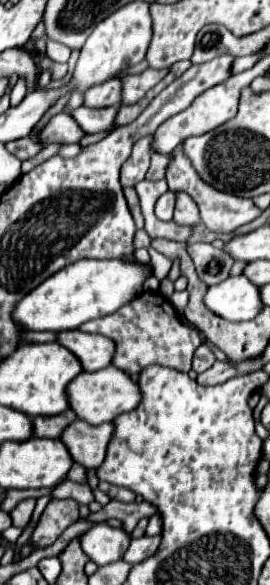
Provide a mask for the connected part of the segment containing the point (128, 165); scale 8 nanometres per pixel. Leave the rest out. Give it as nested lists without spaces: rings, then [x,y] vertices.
[[[143,136],[133,144],[133,152],[121,166],[121,186],[135,186],[145,178],[149,168],[149,144],[153,136]]]

